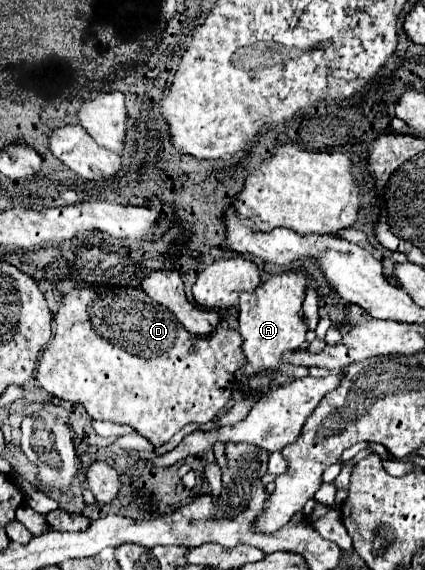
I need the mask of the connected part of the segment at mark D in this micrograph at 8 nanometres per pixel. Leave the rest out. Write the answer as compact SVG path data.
M140 283L116 289L74 287L62 297L62 305L56 313L56 333L42 349L36 381L50 395L80 403L92 419L130 425L154 447L160 447L184 425L212 421L230 401L232 391L240 385L236 371L246 365L240 345L240 331L230 327L224 319L208 337L190 335L166 307L154 303L142 291Z

